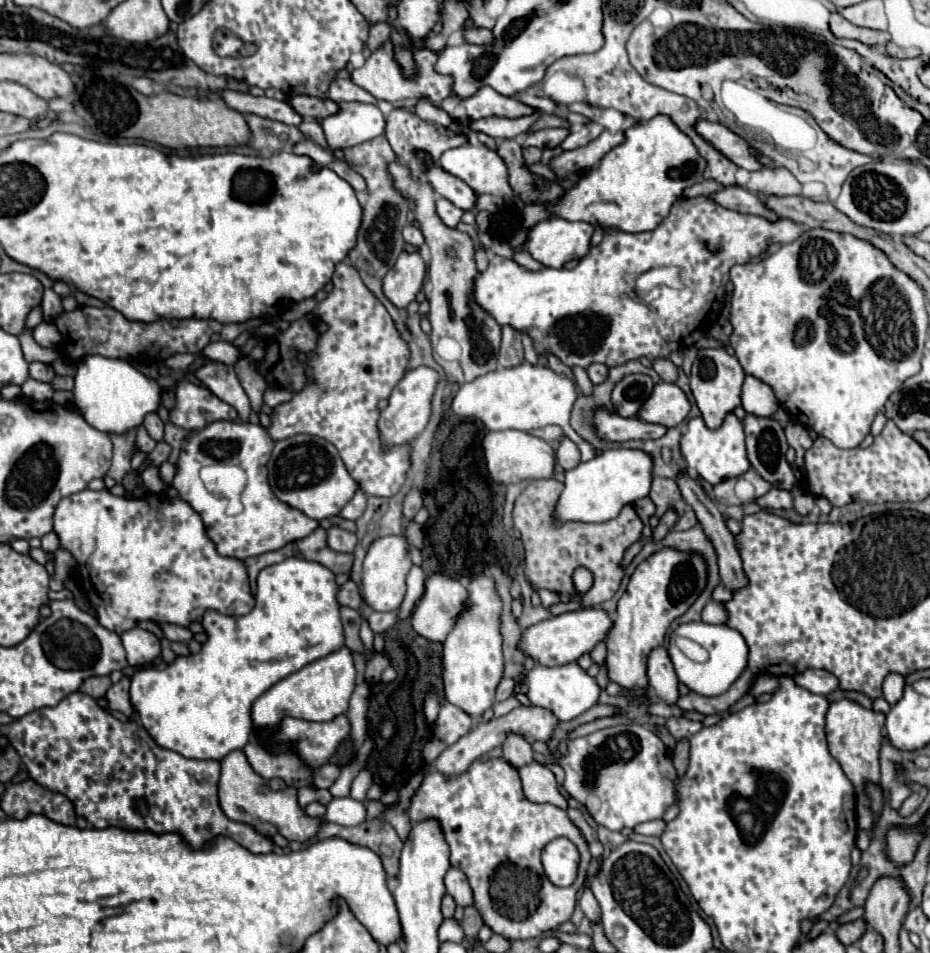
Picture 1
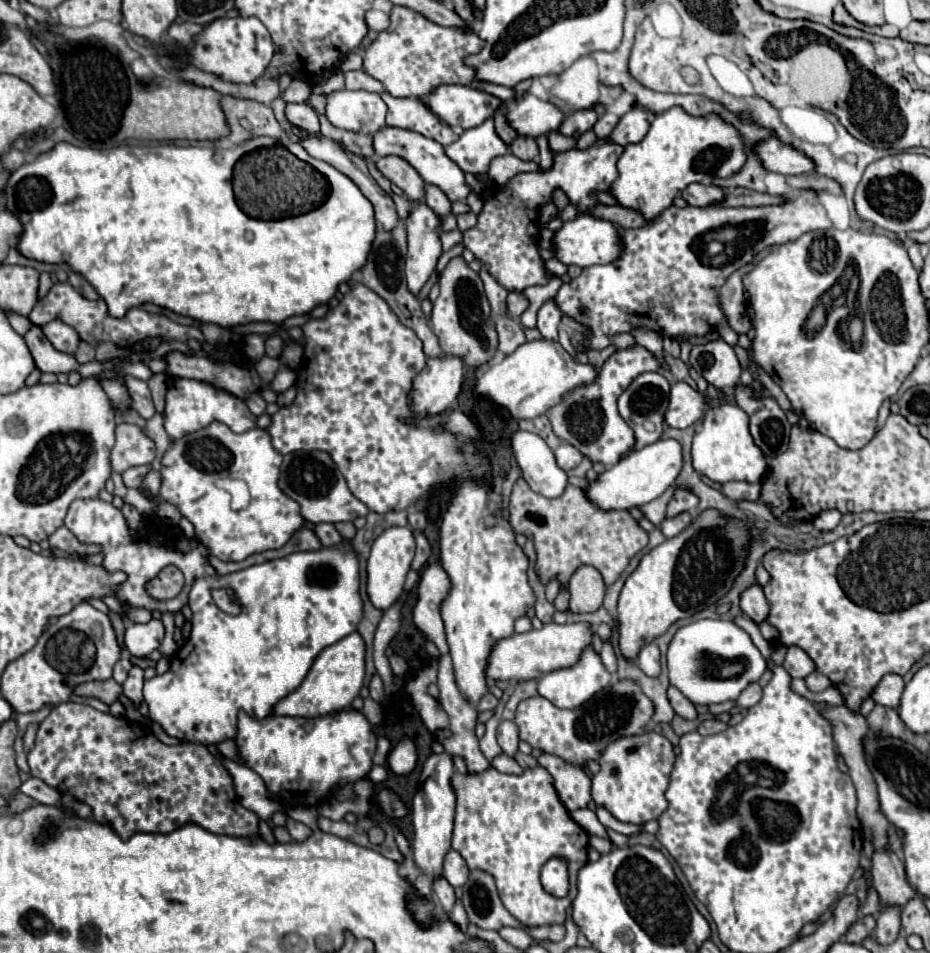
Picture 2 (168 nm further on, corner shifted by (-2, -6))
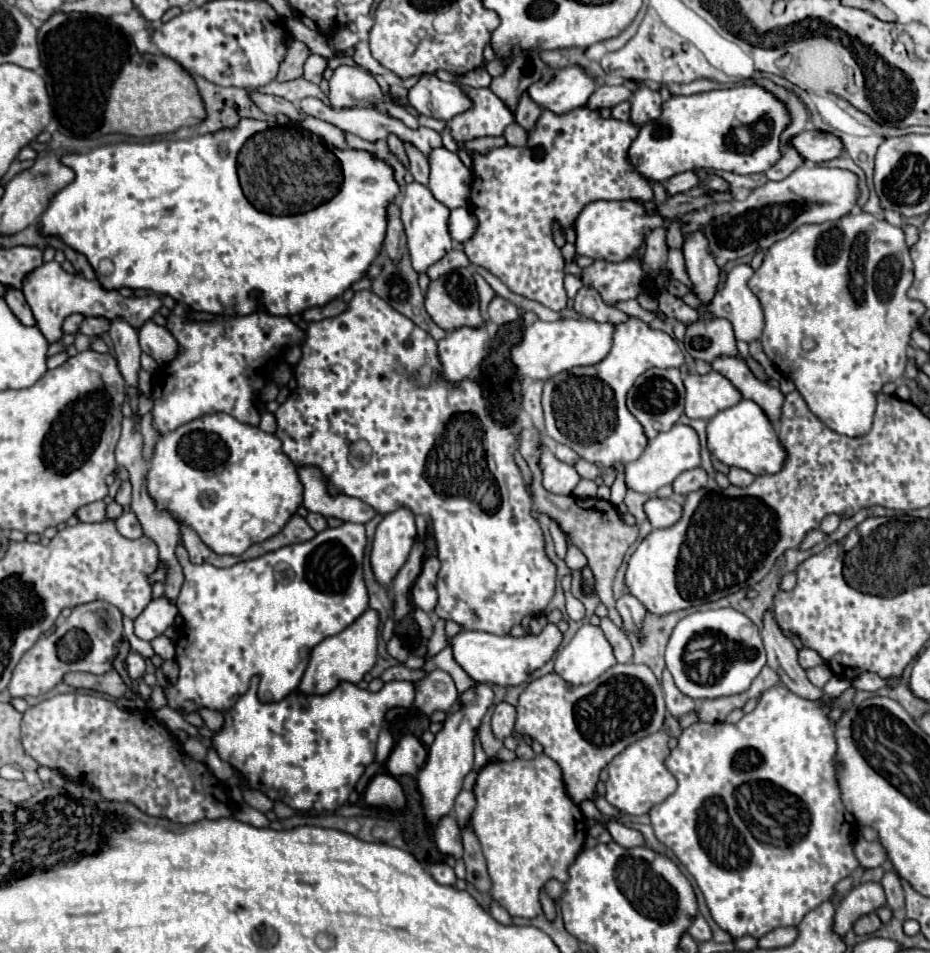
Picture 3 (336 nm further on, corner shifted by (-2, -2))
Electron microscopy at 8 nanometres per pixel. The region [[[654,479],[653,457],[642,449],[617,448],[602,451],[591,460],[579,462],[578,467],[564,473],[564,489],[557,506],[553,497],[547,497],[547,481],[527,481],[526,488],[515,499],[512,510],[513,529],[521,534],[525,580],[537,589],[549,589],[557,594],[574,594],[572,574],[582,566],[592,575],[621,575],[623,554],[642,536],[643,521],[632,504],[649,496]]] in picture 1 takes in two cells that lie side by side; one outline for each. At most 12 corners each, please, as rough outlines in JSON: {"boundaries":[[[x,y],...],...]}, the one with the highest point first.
{"boundaries":[[[602,451],[564,473],[560,522],[615,520],[649,496],[653,457]],[[527,481],[512,525],[530,586],[573,596],[572,574],[621,575],[642,537],[632,505],[560,522],[547,481]]]}

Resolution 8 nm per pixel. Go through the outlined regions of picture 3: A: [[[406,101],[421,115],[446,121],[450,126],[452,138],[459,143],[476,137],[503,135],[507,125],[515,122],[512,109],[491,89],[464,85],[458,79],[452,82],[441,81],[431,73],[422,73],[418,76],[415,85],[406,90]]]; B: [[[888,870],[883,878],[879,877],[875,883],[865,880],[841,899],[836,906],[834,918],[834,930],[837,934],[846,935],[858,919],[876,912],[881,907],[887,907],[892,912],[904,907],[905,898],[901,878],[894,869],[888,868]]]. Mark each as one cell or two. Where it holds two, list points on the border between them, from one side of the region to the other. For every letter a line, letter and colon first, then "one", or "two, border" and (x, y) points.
A: two, border (452, 81), (468, 98), (469, 107), (455, 114), (447, 122)
B: two, border (878, 879), (884, 891), (886, 906)

